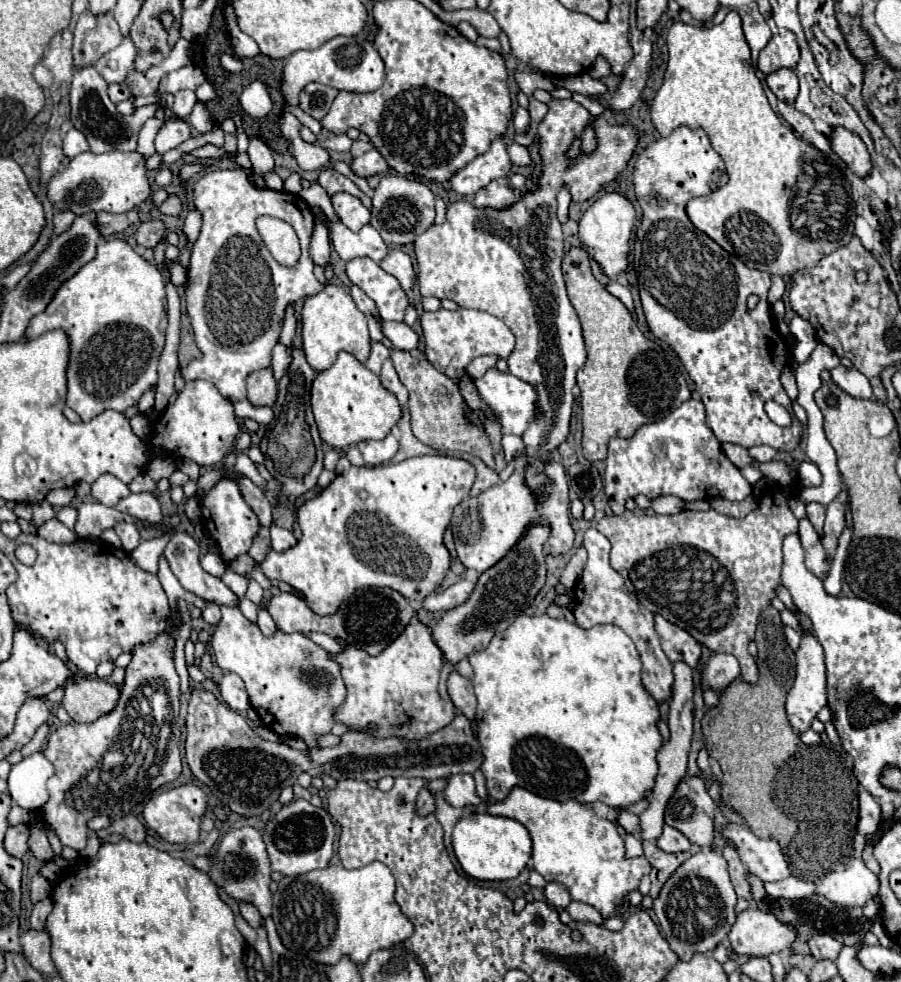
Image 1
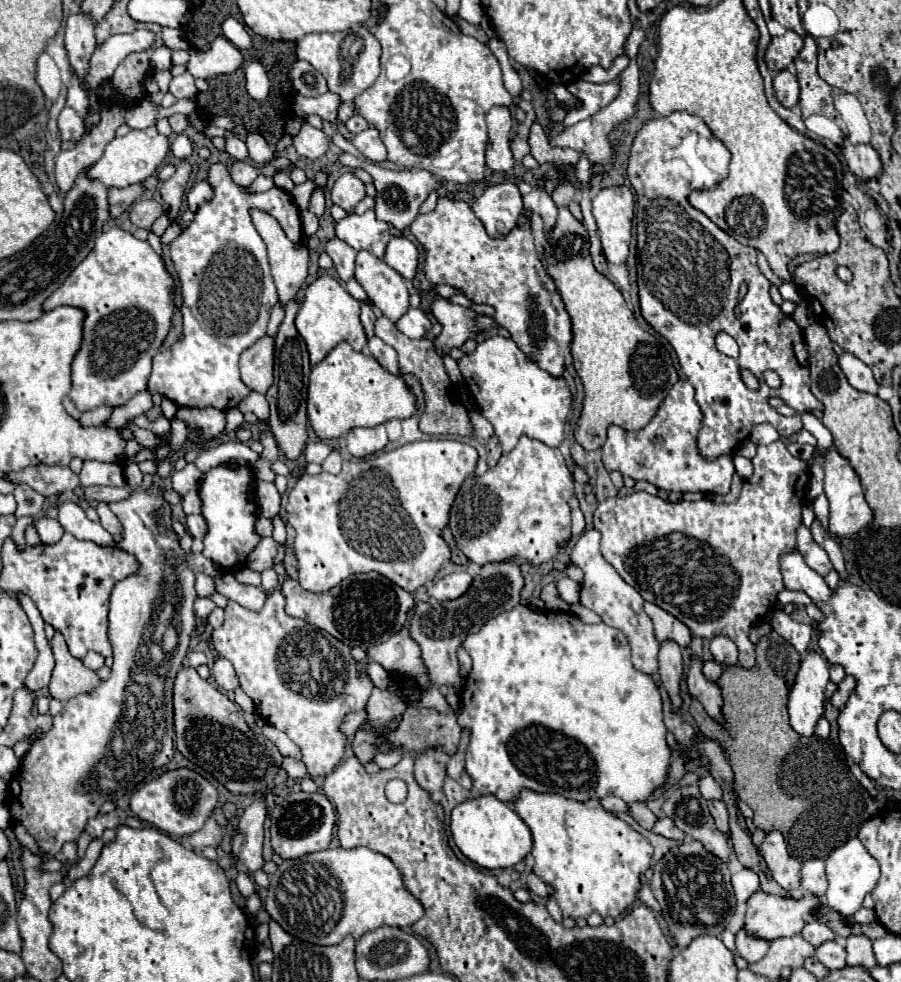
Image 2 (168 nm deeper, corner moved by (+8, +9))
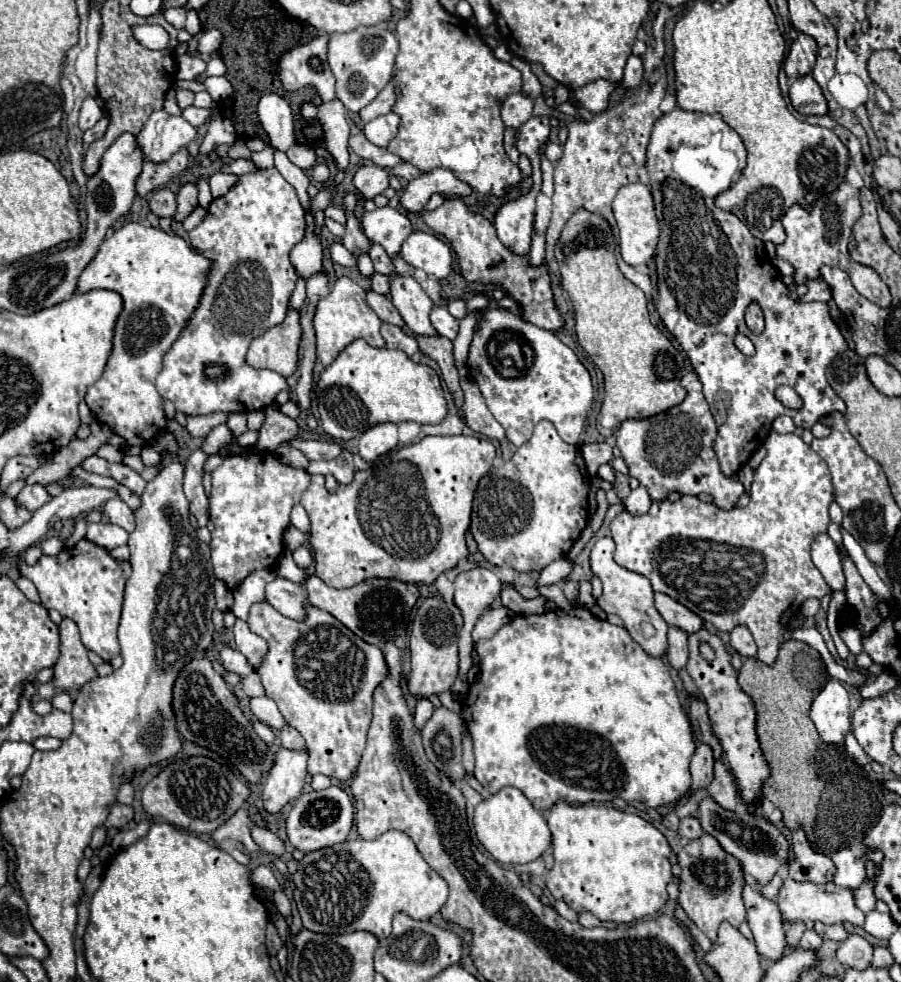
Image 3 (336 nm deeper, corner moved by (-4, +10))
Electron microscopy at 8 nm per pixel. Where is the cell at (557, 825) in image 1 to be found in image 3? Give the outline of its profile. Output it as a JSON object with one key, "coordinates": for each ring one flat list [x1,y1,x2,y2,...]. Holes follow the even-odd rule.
{"coordinates":[[556,801,546,811,552,831,554,869,546,875,546,887,576,913,592,913,602,921,632,923,658,913,668,901,666,883,672,879,666,837,638,815,618,811,607,804,570,805]]}

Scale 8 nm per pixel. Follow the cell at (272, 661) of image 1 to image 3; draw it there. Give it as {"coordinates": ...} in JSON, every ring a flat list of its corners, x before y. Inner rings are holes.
{"coordinates":[[264,601,256,603,250,607,248,627,252,633,266,639,268,643,268,653,266,657,262,657,262,663,256,673,262,679,266,695,276,701,286,723,304,737,310,753,308,773,328,773,330,777,336,777,340,781,350,779,358,767,366,745,366,731,372,721,374,689,388,677,388,665,384,661,382,651,376,645,368,645,366,641,356,637,330,613,324,613,322,609,316,609,312,605,306,605,306,617,302,621,294,621,276,613,276,609,272,609]]}

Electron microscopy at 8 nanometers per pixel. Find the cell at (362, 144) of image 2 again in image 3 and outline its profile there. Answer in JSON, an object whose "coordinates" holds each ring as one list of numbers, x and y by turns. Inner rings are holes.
{"coordinates":[[388,113,382,117,376,117,374,121,364,125,364,135,370,143,378,145,378,147,388,147,388,143,396,137,398,133,398,125,400,125,400,117,396,113]]}

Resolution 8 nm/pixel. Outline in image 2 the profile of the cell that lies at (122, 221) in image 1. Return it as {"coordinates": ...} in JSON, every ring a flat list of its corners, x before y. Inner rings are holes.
{"coordinates":[[144,184,126,186,124,190,110,190,110,214,120,216,136,198,140,200,144,194]]}

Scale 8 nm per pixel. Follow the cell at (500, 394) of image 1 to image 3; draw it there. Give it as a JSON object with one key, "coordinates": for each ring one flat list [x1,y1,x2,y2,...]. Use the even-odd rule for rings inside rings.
{"coordinates":[[500,307,486,311,480,321,482,327,474,333,466,365,480,387,490,413,504,427,506,437,520,447,532,437,536,423,546,419,554,423,558,435,566,443,576,445,594,391,590,373,574,351,566,347,558,335,526,323,520,315]]}

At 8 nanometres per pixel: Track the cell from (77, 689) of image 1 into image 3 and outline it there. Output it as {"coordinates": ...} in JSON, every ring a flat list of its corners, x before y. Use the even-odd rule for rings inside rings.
{"coordinates":[[64,619,60,623,60,657,54,665,54,685,64,691,80,689,98,673,88,659,88,651,80,641,80,633,74,621]]}

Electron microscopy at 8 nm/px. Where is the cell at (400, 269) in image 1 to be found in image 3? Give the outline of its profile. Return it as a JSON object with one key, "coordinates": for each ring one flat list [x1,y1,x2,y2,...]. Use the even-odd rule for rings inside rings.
{"coordinates":[[414,231,402,245,402,253,406,263,416,269,426,271,436,279,444,279,450,273,450,247,432,233]]}

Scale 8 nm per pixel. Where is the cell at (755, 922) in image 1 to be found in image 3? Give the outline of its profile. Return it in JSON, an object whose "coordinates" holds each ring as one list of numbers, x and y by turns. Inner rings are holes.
{"coordinates":[[786,879,782,883,782,889,776,897,776,905,782,913,782,921,784,923,816,923,822,921,824,925,832,925,832,923,844,923,850,921,852,925,864,925,864,913,860,913,860,909,856,909,854,901,852,901,852,893,850,889,832,885,832,883,824,883,824,885,812,885,812,883,796,883,792,879]]}

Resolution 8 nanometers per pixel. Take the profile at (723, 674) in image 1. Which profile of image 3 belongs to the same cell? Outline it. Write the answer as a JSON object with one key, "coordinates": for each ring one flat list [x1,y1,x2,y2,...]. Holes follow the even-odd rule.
{"coordinates":[[734,627,730,633,730,645,742,655,742,657,756,657,756,643,746,627]]}

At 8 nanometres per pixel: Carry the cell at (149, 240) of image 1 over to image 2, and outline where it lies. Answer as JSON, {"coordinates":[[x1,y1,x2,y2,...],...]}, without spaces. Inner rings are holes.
{"coordinates":[[140,200,132,206,130,210,130,220,138,226,138,228,146,228,150,230,150,226,154,224,154,220,164,212,162,204,158,204,156,200]]}

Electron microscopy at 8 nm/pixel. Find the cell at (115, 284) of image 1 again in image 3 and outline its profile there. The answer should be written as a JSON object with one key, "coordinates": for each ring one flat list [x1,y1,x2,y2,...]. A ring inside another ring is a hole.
{"coordinates":[[126,223,104,239,98,255,90,261,90,265,78,277,78,285,76,285,78,293,86,293,92,289,108,289,122,297,124,307,114,327,112,353,108,357,102,377,88,387,86,403,96,415,96,419,100,423,110,425,114,433,126,439,128,445,142,445,142,447,152,445,154,437,166,429,166,415,162,409,164,399,156,391,154,381,162,369,164,353,178,339,180,331,184,329,186,321,190,319,192,311,196,309,200,301,202,289,206,287,208,267,210,267,210,261,204,259,198,251,194,251,190,243,186,243,184,239,176,235,168,235,162,229,156,229,150,225,146,227,140,223]]}

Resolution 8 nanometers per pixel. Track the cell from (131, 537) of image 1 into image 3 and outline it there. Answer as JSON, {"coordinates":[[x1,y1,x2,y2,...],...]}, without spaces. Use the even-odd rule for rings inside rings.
{"coordinates":[[116,497,116,499,106,501,102,511,110,517,110,523,114,523,114,525,126,529,128,533,132,533,132,529,134,529,134,513,122,499]]}

